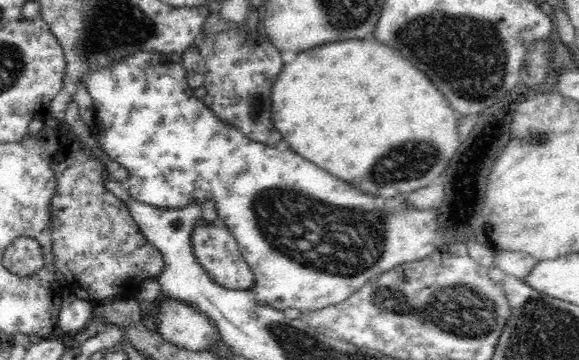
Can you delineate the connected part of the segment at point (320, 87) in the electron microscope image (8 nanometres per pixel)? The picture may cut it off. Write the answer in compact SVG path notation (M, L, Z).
M363 38L360 41L358 39L356 41L352 41L352 39L350 41L338 40L303 52L297 52L294 61L284 65L282 71L278 74L278 79L274 80L270 90L270 99L270 119L273 121L273 127L284 137L283 147L290 148L306 161L311 161L316 167L324 169L330 175L350 183L352 187L356 187L356 189L360 189L368 195L376 195L376 197L396 197L400 193L410 193L436 183L439 175L446 169L449 159L460 147L462 140L457 132L458 114L450 107L443 93L432 85L432 82L427 79L424 73L416 69L395 49L373 38Z

